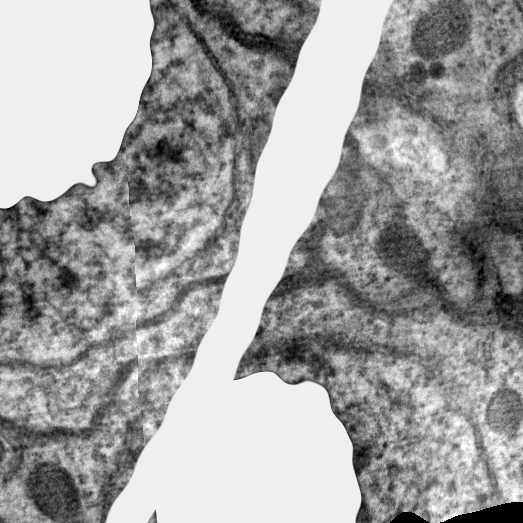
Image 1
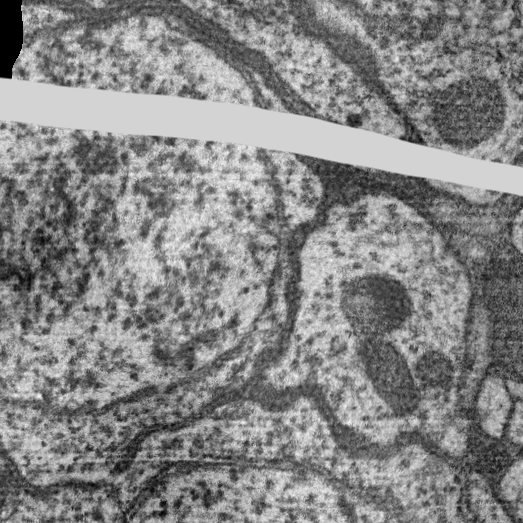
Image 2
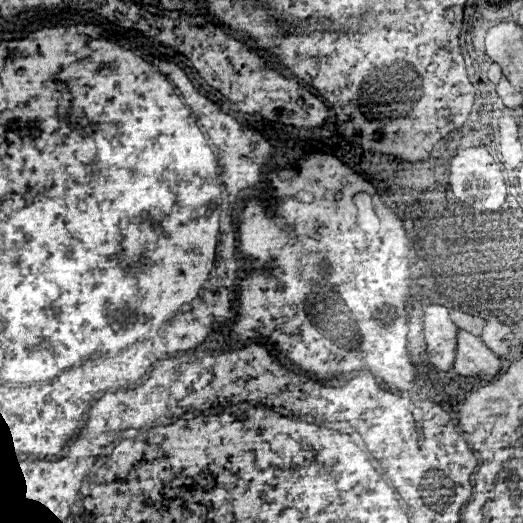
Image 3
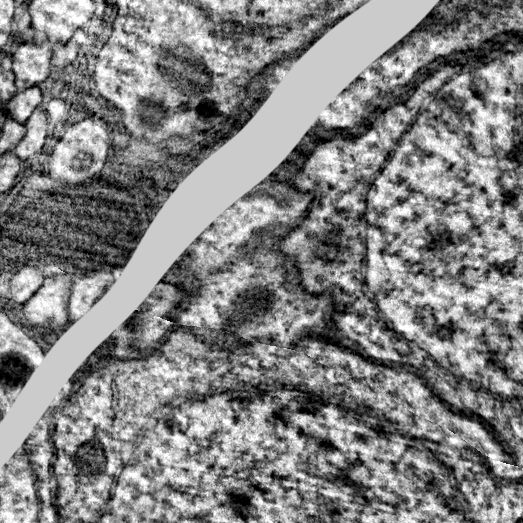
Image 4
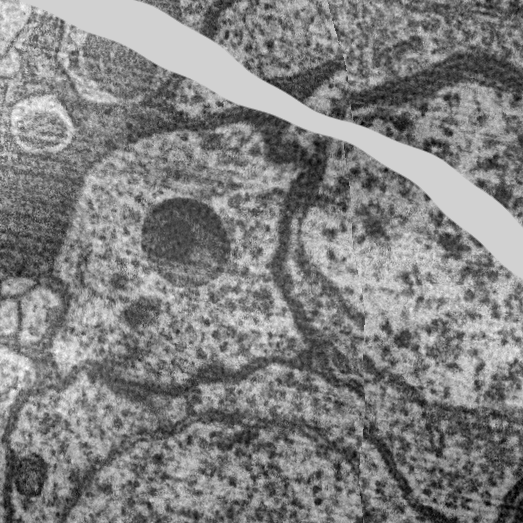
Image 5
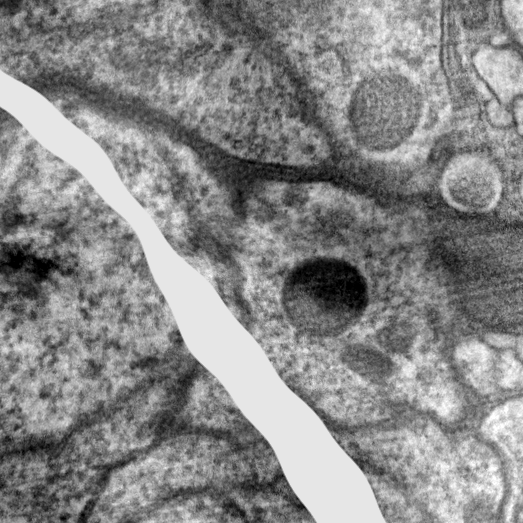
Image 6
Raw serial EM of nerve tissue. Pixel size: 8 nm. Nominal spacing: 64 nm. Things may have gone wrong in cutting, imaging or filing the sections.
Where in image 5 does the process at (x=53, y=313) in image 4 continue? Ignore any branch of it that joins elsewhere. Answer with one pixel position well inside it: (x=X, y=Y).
(x=4, y=321)

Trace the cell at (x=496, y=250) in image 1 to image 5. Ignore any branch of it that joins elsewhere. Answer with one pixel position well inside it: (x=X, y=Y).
(x=41, y=307)

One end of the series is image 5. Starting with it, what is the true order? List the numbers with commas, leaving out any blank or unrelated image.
5, 6, 2, 3, 1, 4

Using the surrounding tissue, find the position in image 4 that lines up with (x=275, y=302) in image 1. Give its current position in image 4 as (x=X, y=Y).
(x=366, y=368)

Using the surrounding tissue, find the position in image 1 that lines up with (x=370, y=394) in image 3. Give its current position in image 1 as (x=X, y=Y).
(x=441, y=328)

